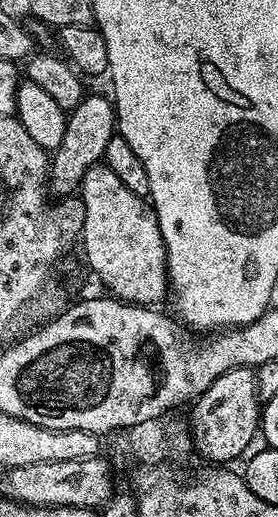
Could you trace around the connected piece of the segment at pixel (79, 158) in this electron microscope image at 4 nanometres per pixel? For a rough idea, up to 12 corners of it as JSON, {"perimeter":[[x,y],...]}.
{"perimeter":[[84,94],[49,159],[49,191],[71,197],[117,133],[115,105]]}

